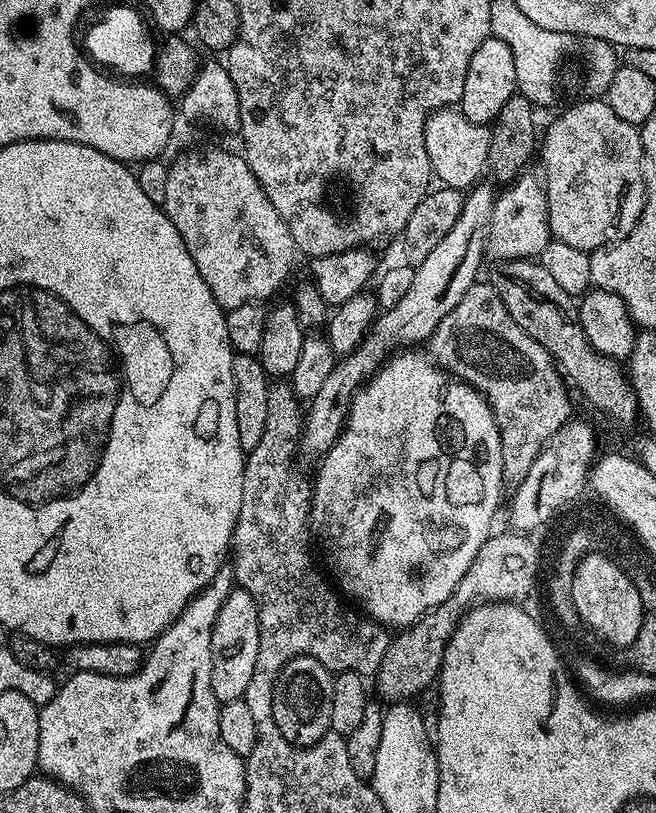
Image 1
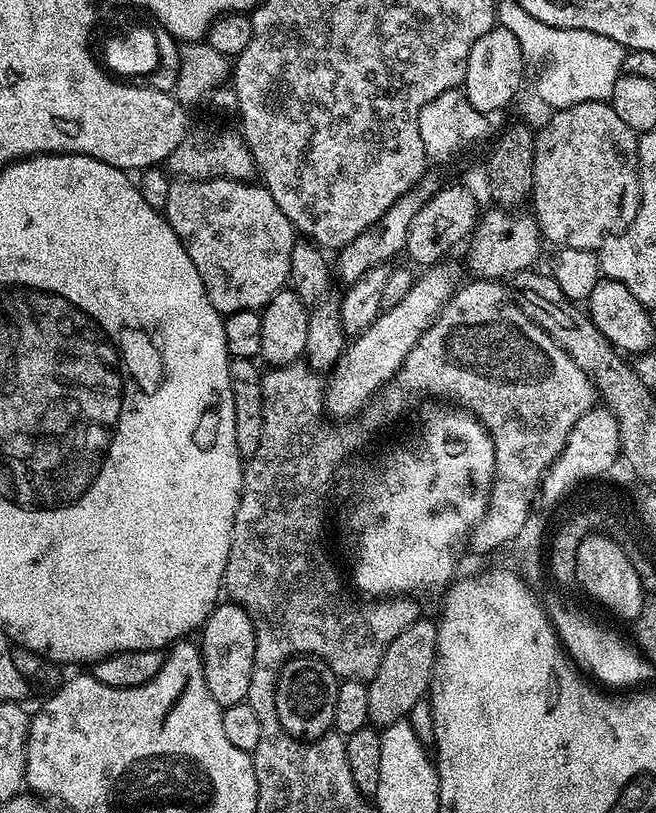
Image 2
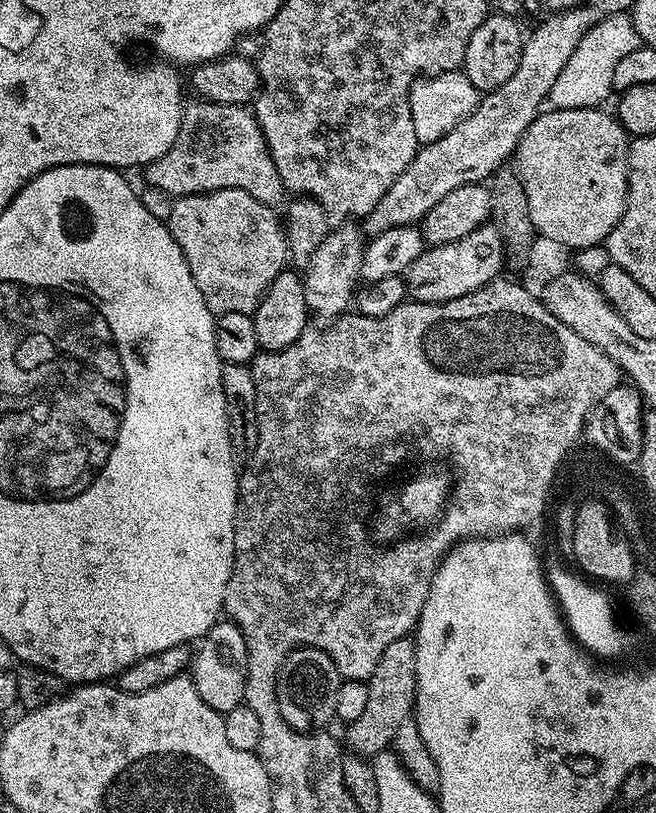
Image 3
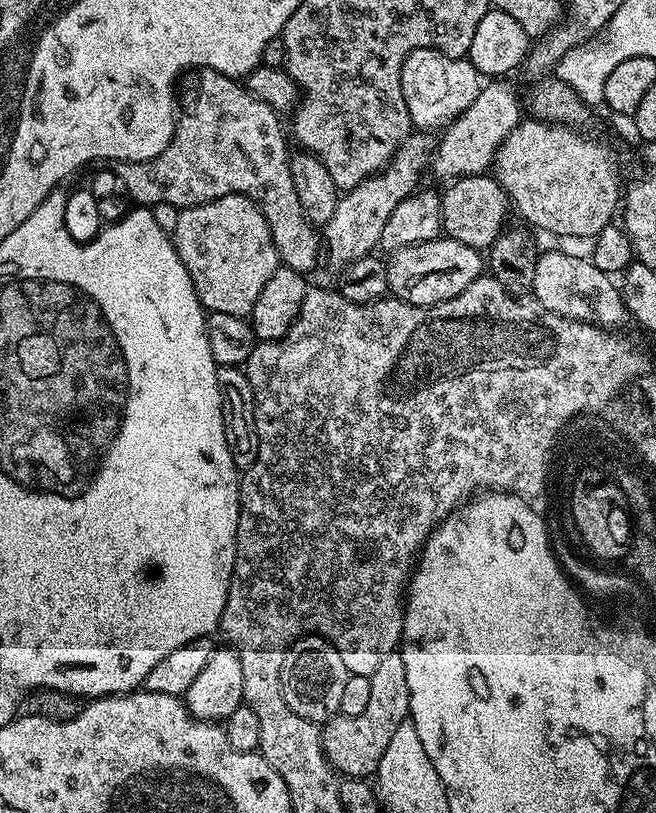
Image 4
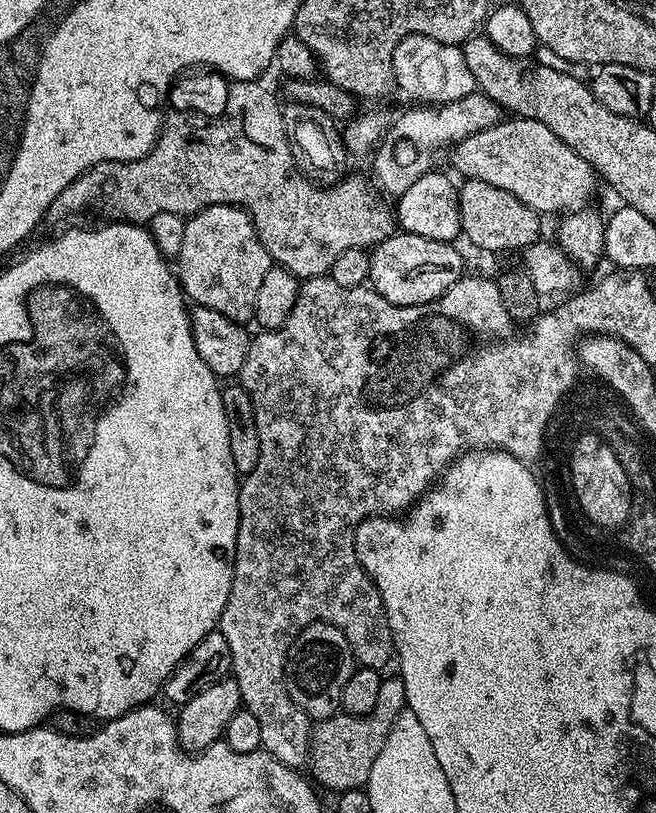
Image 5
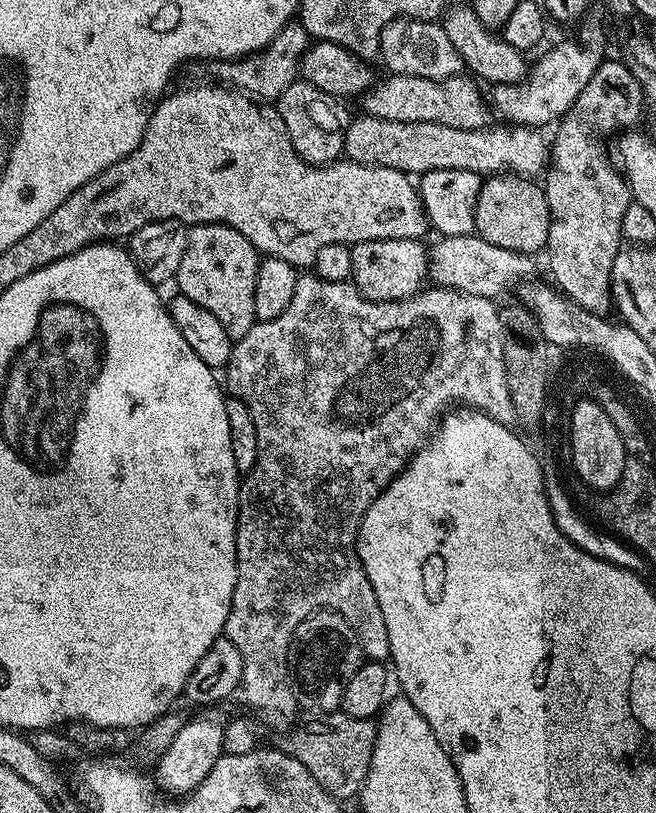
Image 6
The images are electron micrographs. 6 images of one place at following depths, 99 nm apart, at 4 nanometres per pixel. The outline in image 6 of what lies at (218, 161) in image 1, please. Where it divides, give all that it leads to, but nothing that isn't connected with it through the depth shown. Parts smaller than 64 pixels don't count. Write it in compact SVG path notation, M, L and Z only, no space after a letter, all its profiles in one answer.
M193 224L188 228L188 245L174 284L180 287L179 295L210 310L235 342L258 323L254 314L254 282L261 259L261 253L238 230L225 224Z

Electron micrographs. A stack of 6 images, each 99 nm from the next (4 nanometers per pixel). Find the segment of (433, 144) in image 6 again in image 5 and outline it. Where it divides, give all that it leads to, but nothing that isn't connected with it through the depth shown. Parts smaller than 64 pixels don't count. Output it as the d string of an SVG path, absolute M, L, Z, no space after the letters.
M504 118L478 134L470 134L458 142L450 152L452 164L461 172L464 180L481 180L514 194L518 202L526 202L536 212L560 212L567 214L589 203L592 191L598 185L598 177L584 159L554 130L542 126L537 120Z

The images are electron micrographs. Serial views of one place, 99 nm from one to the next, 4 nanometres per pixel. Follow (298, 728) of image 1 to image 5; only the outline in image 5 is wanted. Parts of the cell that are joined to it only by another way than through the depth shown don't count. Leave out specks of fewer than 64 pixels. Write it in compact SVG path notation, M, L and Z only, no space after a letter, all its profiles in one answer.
M319 622L308 624L300 630L290 646L288 659L284 662L282 688L283 691L288 691L289 698L296 703L293 705L303 712L305 717L312 719L313 716L313 721L319 722L328 716L337 715L340 708L340 699L342 698L342 686L346 686L353 670L354 657L346 634L342 634L342 630L338 630L332 624L321 624Z

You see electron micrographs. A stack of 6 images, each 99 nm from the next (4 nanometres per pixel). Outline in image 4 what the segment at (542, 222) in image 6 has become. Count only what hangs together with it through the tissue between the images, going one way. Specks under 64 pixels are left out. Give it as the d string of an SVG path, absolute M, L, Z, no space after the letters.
M495 175L462 176L447 185L440 197L442 232L447 239L457 240L471 248L488 250L498 238L508 220L510 201Z

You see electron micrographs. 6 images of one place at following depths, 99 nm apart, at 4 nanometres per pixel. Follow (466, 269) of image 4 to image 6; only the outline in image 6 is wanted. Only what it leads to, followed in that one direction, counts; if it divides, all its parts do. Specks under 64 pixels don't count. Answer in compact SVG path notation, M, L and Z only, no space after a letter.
M367 240L351 245L351 283L366 300L405 300L415 296L428 280L428 253L420 240Z

